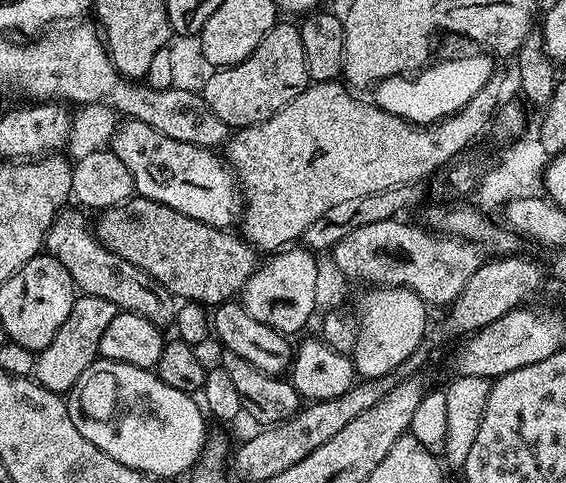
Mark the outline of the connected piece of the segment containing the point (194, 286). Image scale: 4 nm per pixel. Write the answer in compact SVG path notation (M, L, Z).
M142 195L116 208L105 208L97 216L94 235L106 247L126 258L126 262L134 262L138 270L146 270L150 278L162 282L166 290L184 302L215 306L231 301L258 267L257 249L243 235L231 236L231 231L178 214L178 210Z

